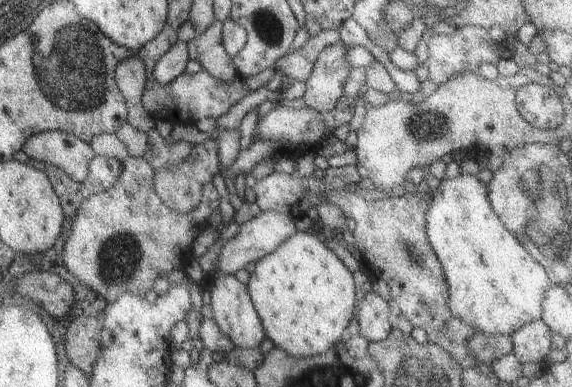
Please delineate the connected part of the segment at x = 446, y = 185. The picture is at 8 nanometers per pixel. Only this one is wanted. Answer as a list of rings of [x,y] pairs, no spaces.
[[[477,175],[441,178],[425,213],[425,236],[437,257],[448,288],[450,313],[475,332],[512,335],[525,323],[539,320],[544,292],[551,286],[545,269],[522,249],[519,241],[499,222],[487,200],[486,185]]]

